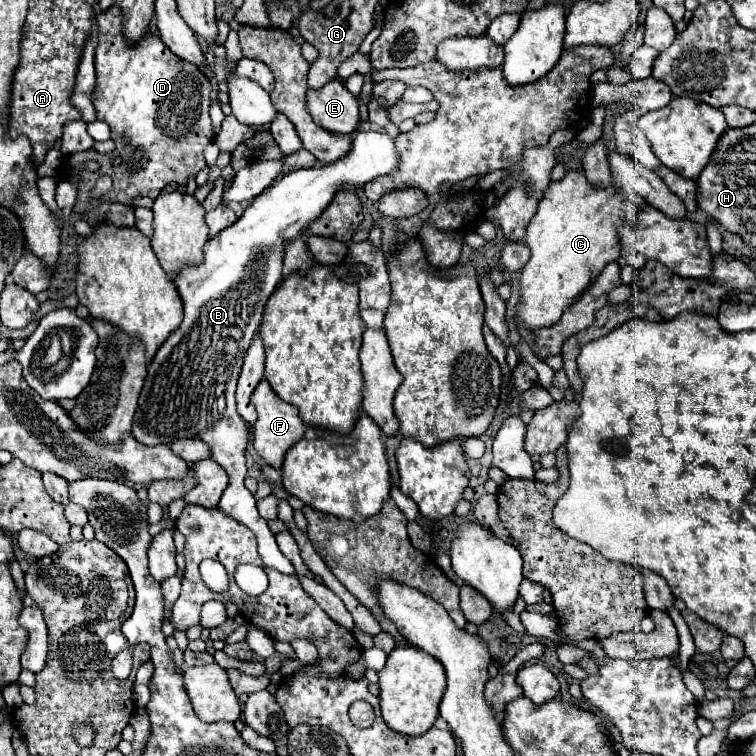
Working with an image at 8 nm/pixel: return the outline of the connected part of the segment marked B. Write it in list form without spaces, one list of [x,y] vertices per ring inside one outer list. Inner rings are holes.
[[[358,131],[352,137],[348,155],[324,167],[296,169],[280,177],[246,207],[232,227],[208,239],[204,265],[186,267],[174,277],[184,303],[184,321],[148,365],[148,377],[140,393],[132,435],[144,445],[172,443],[180,437],[202,439],[210,447],[212,459],[216,459],[230,479],[218,508],[237,521],[244,521],[256,533],[264,567],[278,569],[280,573],[294,573],[294,567],[280,553],[274,533],[268,529],[266,519],[258,515],[256,501],[244,487],[248,429],[236,413],[236,381],[246,349],[260,327],[264,305],[282,279],[284,245],[322,215],[336,191],[346,185],[364,187],[376,177],[390,175],[398,169],[398,159],[394,139],[388,133]]]

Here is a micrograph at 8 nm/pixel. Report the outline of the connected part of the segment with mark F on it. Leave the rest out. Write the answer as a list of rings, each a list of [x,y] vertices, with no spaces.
[[[262,379],[260,385],[256,387],[256,391],[252,393],[252,405],[254,405],[256,411],[258,411],[258,419],[256,419],[254,431],[252,431],[254,449],[256,449],[256,453],[258,453],[270,467],[280,469],[286,451],[304,437],[306,425],[302,423],[302,419],[300,419],[300,415],[298,415],[298,411],[296,411],[294,405],[290,405],[290,403],[286,403],[286,401],[282,401],[280,397],[274,395],[274,391],[272,391],[272,387],[268,385],[266,379]]]

